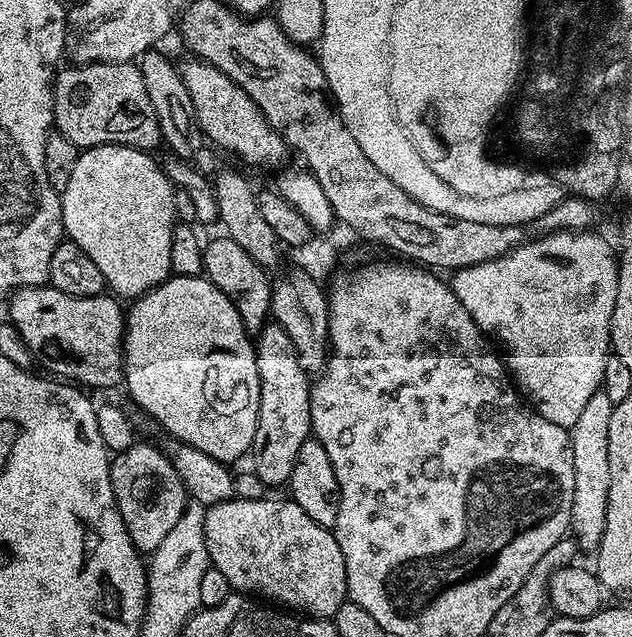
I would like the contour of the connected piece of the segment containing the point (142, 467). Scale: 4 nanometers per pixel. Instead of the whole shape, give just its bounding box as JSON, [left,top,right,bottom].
[110,442,190,554]

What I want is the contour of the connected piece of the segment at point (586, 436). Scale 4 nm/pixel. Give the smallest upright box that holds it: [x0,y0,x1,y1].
[570,390,612,554]

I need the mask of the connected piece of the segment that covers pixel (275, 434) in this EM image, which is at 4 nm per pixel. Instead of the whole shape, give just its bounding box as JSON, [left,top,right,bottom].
[250,322,312,486]

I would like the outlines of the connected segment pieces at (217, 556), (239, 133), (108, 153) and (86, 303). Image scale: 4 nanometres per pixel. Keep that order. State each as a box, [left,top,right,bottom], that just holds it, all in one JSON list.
[[204,498,348,620],[178,58,289,166],[60,144,178,298],[7,284,125,389]]

